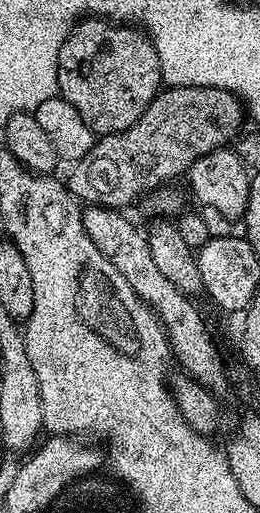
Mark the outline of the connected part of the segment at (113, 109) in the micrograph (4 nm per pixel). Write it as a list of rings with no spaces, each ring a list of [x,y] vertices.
[[[88,17],[71,28],[71,36],[64,41],[59,54],[58,94],[69,101],[77,113],[81,113],[81,121],[85,121],[85,125],[89,125],[89,129],[99,137],[129,130],[159,94],[162,83],[157,49],[151,43],[151,38],[134,25]]]

